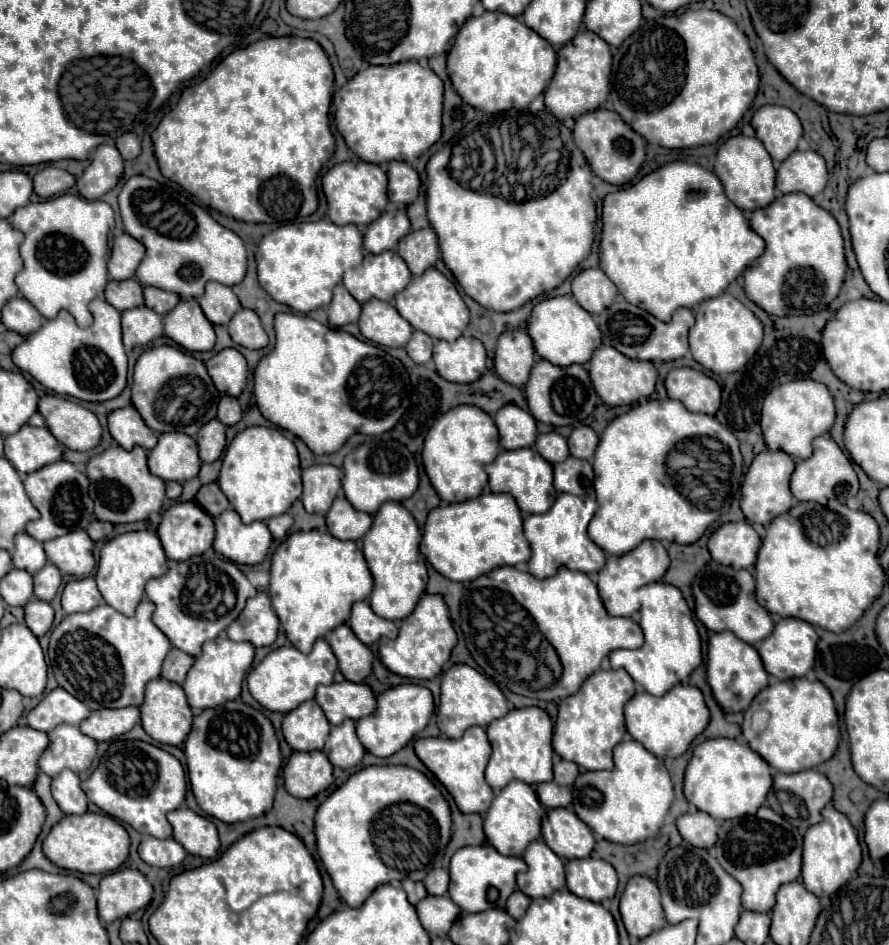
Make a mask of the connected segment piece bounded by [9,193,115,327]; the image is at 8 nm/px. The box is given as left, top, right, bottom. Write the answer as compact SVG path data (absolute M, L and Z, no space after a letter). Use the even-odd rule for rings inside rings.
M59 195L59 197L53 197L53 199L47 199L47 201L41 201L41 203L27 203L25 207L19 207L15 213L13 213L13 221L9 217L9 223L13 227L17 227L17 231L23 231L25 233L25 241L21 245L21 257L25 261L23 269L17 273L15 277L15 283L21 291L21 295L33 305L37 307L37 311L41 311L43 317L47 319L53 319L61 309L69 311L77 325L79 327L89 327L89 323L93 323L93 315L89 313L89 303L91 299L97 299L103 295L103 289L107 285L107 237L111 235L111 231L115 229L115 215L113 215L113 209L105 203L105 201L87 201L87 199L81 199L81 197L75 197L75 195ZM49 235L65 235L65 237L71 237L73 241L87 241L83 245L85 253L87 253L87 259L85 263L77 263L77 271L69 271L69 273L63 273L63 271L51 271L49 267L45 267L39 259L37 259L37 245L49 237Z

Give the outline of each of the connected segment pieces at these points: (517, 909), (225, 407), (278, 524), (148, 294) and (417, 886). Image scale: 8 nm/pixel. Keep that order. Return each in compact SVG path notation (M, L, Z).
M513 891L513 895L507 899L507 911L513 915L513 919L521 919L529 907L529 897L523 895L521 891Z
M221 397L219 401L219 409L217 409L217 419L221 423L225 423L227 427L229 425L235 425L239 419L241 419L241 407L239 407L239 401L235 397Z
M289 513L279 515L279 517L271 517L267 521L267 527L269 527L273 539L283 539L287 535L287 531L291 529L291 525L293 525L293 517Z
M143 287L143 297L145 297L145 305L157 311L159 315L169 313L179 303L179 295L157 289L157 287Z
M403 879L401 881L405 893L407 893L407 899L411 905L417 905L423 897L427 897L427 891L425 891L425 885L423 883L417 883L417 881L411 881L411 879Z

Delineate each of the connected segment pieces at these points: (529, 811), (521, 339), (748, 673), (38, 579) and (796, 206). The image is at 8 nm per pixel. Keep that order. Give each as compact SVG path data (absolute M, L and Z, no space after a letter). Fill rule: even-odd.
M511 781L507 787L499 791L499 795L493 799L491 809L485 815L483 831L487 835L487 841L501 851L501 855L517 855L521 857L525 847L541 837L541 817L543 817L543 805L539 803L535 791L531 785L523 781Z
M513 329L499 337L495 349L495 373L509 385L525 387L535 363L535 349L525 329Z
M731 631L711 633L707 645L707 683L717 705L727 715L739 715L745 709L749 709L755 695L767 687L767 679L769 675L753 645L737 639Z
M47 563L41 571L37 571L33 583L35 583L35 597L41 601L51 601L61 585L61 573L53 563Z
M789 193L779 195L769 207L753 211L751 229L765 241L765 251L753 263L751 271L747 267L743 273L747 297L769 315L779 317L827 309L837 297L847 271L843 237L835 217L821 209L811 197ZM807 293L811 293L811 305Z

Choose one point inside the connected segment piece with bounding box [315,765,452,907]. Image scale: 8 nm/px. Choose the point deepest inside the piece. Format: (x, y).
(343, 822)

